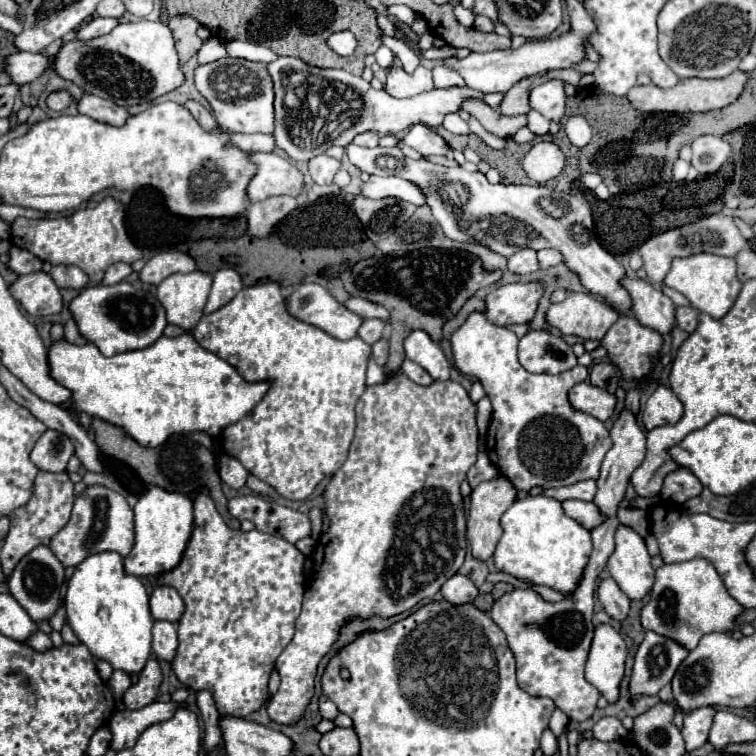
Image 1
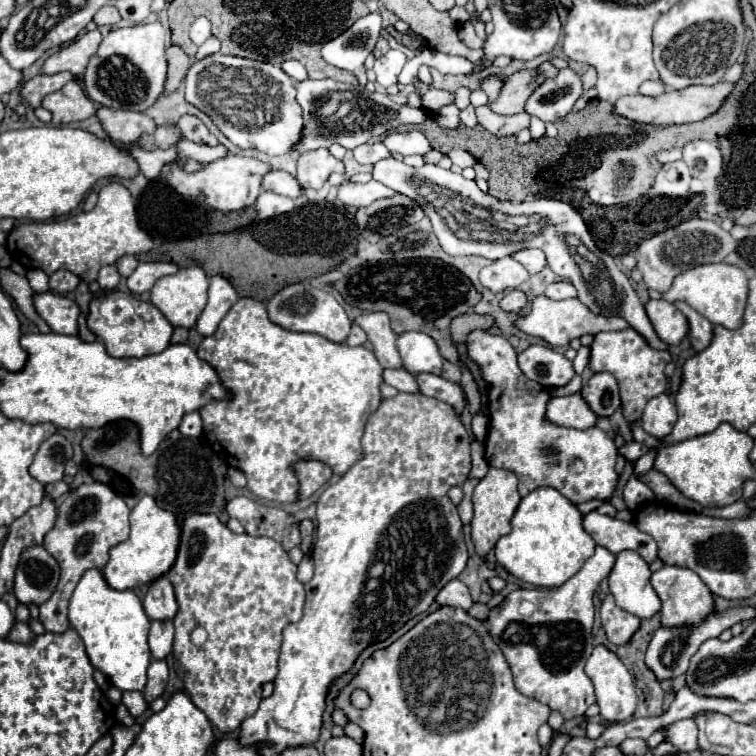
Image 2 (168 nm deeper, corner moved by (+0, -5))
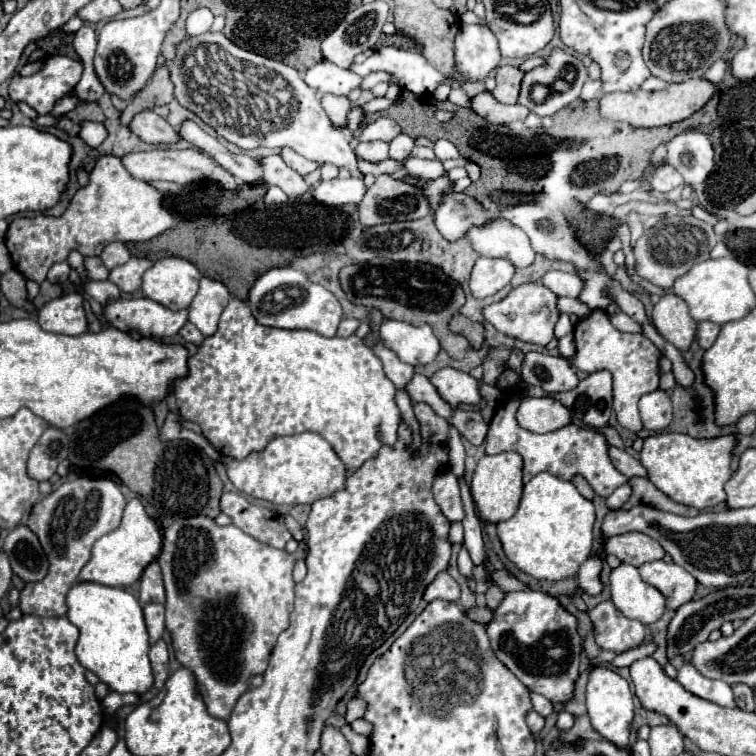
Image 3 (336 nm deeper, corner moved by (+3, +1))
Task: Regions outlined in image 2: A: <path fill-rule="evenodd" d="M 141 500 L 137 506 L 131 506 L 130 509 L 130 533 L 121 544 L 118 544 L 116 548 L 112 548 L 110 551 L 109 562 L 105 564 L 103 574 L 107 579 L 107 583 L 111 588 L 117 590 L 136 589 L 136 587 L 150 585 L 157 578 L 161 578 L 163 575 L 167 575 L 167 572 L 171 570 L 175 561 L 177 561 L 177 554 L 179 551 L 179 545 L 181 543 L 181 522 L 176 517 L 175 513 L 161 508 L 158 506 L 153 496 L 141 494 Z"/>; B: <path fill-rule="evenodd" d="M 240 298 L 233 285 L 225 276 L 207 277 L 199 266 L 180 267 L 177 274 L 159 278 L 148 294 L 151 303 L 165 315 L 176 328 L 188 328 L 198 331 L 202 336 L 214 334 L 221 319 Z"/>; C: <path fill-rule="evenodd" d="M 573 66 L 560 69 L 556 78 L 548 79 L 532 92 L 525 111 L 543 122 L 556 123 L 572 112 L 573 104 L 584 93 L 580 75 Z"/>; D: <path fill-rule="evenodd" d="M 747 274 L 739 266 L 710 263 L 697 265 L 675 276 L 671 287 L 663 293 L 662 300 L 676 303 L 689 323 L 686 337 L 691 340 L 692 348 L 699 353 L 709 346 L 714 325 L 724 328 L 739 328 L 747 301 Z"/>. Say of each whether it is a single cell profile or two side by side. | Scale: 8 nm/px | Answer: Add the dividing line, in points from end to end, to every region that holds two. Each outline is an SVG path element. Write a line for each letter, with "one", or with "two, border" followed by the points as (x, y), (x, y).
A: one
B: two, border (210, 277), (208, 279), (207, 301), (196, 320), (194, 329)
C: one
D: two, border (676, 303), (678, 301), (685, 302), (714, 324)

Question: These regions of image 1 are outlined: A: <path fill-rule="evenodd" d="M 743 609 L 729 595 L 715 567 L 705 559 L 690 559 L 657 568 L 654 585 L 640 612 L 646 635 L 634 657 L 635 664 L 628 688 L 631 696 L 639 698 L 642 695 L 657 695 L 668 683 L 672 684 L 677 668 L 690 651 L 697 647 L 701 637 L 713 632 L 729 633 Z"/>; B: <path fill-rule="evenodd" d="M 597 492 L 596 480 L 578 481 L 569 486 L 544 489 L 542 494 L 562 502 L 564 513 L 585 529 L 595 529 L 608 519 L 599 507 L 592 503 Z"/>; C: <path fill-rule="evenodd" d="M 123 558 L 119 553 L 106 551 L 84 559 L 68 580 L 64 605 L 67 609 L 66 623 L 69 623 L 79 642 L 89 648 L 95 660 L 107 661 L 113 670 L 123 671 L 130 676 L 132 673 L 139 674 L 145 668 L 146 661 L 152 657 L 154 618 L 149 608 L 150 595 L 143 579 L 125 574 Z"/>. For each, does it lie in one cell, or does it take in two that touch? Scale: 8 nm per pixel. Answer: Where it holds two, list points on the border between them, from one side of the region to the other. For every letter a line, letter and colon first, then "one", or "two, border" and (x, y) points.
A: two, border (646, 630), (649, 629), (672, 638), (682, 644), (689, 652)
B: two, border (562, 502), (571, 498), (591, 502)
C: one

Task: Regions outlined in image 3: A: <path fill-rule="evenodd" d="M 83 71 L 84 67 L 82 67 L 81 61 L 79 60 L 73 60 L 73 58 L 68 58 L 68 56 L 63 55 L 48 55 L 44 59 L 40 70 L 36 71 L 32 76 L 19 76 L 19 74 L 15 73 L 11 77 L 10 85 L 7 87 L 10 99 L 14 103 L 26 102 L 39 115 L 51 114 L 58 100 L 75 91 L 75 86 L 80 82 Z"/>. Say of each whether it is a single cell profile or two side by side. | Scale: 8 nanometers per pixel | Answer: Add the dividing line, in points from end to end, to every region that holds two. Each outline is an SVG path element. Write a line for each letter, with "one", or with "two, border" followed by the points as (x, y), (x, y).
A: one

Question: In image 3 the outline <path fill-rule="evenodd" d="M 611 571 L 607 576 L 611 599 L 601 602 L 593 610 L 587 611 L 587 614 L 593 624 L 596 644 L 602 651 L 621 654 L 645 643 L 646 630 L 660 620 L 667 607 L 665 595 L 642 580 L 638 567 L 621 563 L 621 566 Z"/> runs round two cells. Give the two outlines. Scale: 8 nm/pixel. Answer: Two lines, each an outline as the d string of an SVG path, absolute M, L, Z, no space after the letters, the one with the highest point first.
M621 563L607 576L611 601L624 616L639 620L648 629L660 620L666 607L665 595L644 582L638 567Z
M611 599L601 602L587 614L593 624L596 644L602 651L621 654L645 643L644 624L624 616Z

